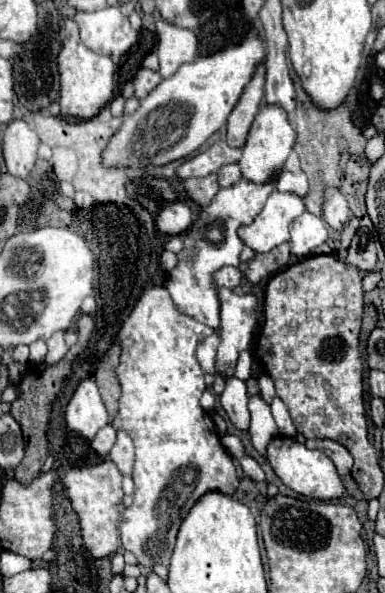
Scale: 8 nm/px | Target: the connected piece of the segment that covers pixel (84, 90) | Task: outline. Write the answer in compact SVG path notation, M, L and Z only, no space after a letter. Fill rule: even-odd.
M66 21L62 29L62 49L58 55L58 69L60 69L60 117L80 117L92 119L98 115L102 107L106 107L114 99L114 63L110 57L98 55L84 47L78 41L78 25L74 21Z

